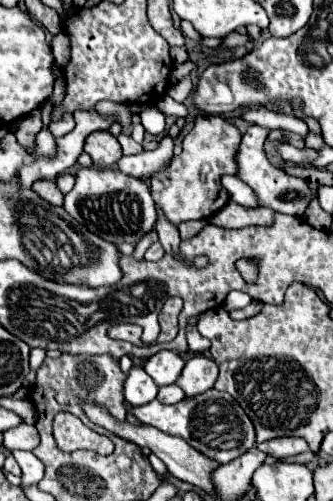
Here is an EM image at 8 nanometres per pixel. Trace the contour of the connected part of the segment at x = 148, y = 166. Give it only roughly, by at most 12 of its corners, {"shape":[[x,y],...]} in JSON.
{"shape":[[162,137],[160,147],[140,155],[122,155],[120,171],[150,177],[170,161],[174,141]]}

